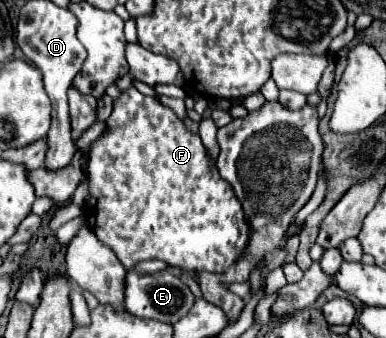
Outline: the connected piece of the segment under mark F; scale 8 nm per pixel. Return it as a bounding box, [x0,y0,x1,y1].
[85,87,251,273]

